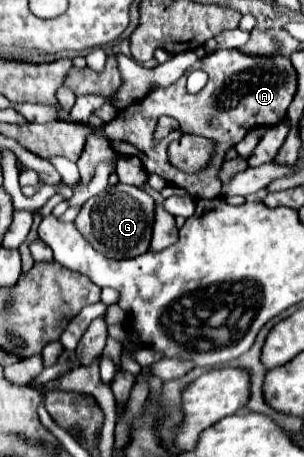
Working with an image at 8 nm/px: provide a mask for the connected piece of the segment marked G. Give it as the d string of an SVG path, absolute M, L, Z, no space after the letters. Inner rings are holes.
M116 183L106 187L100 195L88 199L82 205L74 225L96 251L108 255L110 259L132 259L144 255L150 247L154 225L154 199L140 187Z

